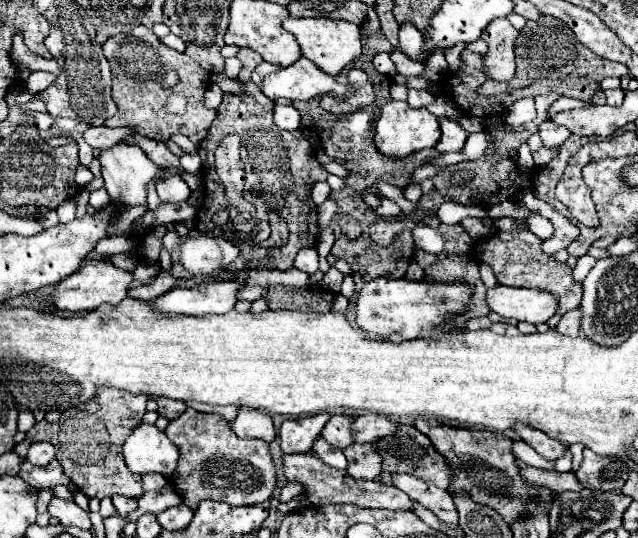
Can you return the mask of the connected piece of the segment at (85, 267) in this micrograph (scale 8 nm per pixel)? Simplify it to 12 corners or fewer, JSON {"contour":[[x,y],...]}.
{"contour":[[85,260],[49,302],[65,312],[119,304],[133,274]]}

